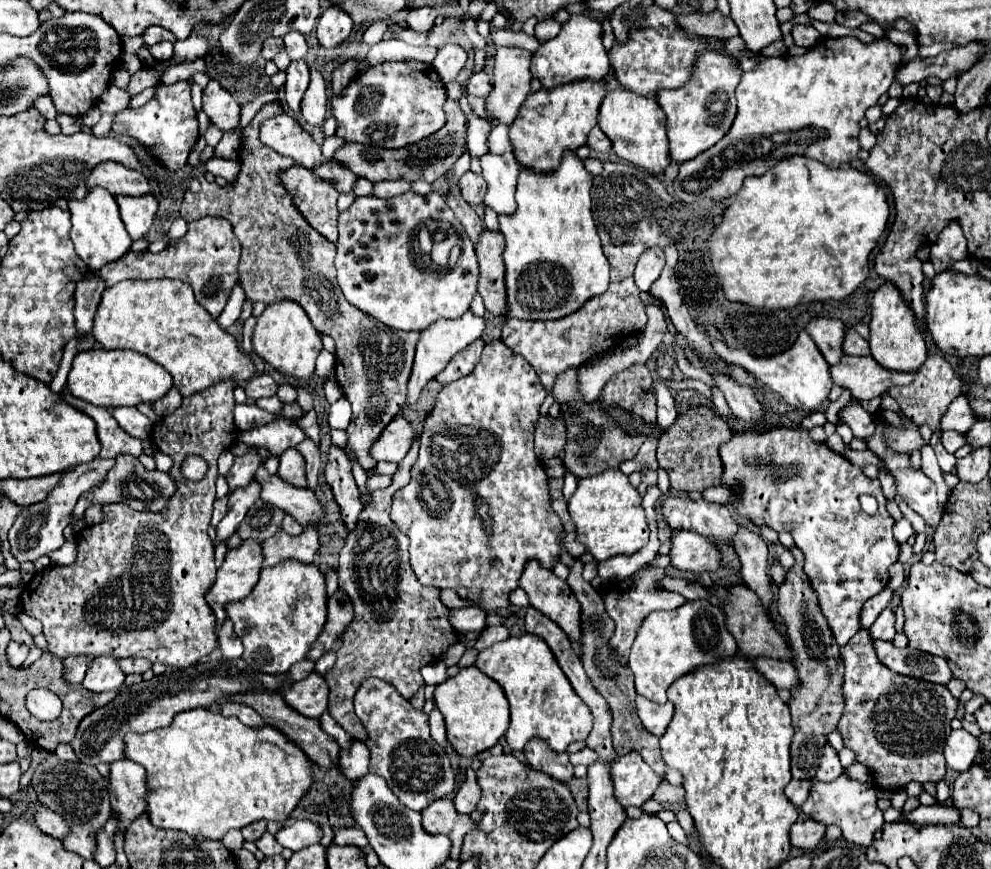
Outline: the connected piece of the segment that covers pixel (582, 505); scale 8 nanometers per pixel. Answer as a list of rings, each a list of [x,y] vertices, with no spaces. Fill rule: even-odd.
[[[608,469],[600,475],[580,479],[570,499],[568,513],[578,529],[578,539],[590,549],[596,561],[604,561],[614,555],[632,555],[648,543],[650,529],[642,509],[642,497],[620,469]]]

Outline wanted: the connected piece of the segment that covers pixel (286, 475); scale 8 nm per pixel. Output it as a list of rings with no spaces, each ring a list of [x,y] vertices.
[[[288,449],[280,455],[280,467],[278,475],[294,485],[294,487],[306,487],[306,473],[304,473],[304,457],[296,449]]]

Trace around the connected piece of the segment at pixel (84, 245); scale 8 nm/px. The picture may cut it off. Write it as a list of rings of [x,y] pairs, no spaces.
[[[94,187],[86,193],[84,199],[72,199],[70,201],[70,213],[72,213],[72,241],[76,245],[76,253],[84,259],[84,263],[90,269],[102,269],[106,263],[118,261],[130,251],[132,239],[128,239],[128,233],[124,231],[124,223],[118,213],[116,199],[108,195],[102,187]]]

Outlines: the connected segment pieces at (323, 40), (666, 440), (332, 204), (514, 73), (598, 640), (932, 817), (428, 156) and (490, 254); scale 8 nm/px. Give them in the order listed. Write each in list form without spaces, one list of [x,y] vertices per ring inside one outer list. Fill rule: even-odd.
[[[328,7],[316,25],[316,37],[318,43],[326,49],[332,49],[340,43],[344,43],[352,33],[352,19],[348,19],[348,13],[340,11],[338,7]]]
[[[708,407],[688,409],[686,413],[678,415],[676,423],[670,427],[666,435],[658,441],[658,465],[668,471],[670,485],[676,491],[704,491],[706,487],[720,485],[722,463],[718,455],[720,443],[730,439],[728,423]]]
[[[292,165],[288,171],[280,171],[280,183],[292,195],[294,207],[300,215],[326,239],[336,243],[338,231],[338,209],[336,209],[336,191],[328,183],[318,183],[310,169],[302,165]]]
[[[498,47],[494,65],[494,89],[488,95],[488,111],[494,115],[494,125],[510,125],[520,105],[530,93],[530,59],[532,53],[520,47]]]
[[[576,559],[570,567],[570,575],[568,575],[568,585],[572,587],[576,599],[582,605],[582,665],[590,677],[590,681],[594,683],[594,687],[598,689],[598,693],[608,701],[612,715],[614,715],[614,723],[612,723],[612,743],[618,755],[626,755],[630,751],[636,751],[642,755],[642,759],[656,771],[660,773],[660,777],[664,779],[664,769],[666,763],[662,761],[660,755],[660,747],[658,747],[658,737],[654,737],[652,733],[644,731],[638,715],[636,715],[636,705],[634,705],[634,697],[636,697],[636,689],[634,689],[634,677],[632,671],[628,667],[620,667],[616,665],[616,657],[614,651],[610,649],[608,641],[612,637],[614,631],[614,623],[608,619],[608,613],[604,609],[604,601],[598,595],[598,591],[582,579],[582,567],[584,563],[580,559]]]
[[[930,805],[930,807],[918,807],[912,813],[906,813],[904,819],[908,823],[920,823],[920,825],[938,825],[938,823],[958,823],[960,813],[952,805]]]
[[[448,99],[444,105],[444,111],[448,115],[448,121],[442,129],[438,129],[434,135],[422,139],[420,143],[402,147],[402,149],[380,149],[380,147],[368,147],[368,145],[360,145],[360,143],[346,143],[340,151],[336,151],[334,159],[344,163],[350,171],[356,171],[356,175],[376,183],[376,181],[384,181],[384,179],[404,179],[404,181],[426,181],[426,183],[434,183],[436,179],[440,179],[442,175],[446,175],[446,171],[456,163],[456,159],[466,151],[466,127],[468,127],[468,119],[460,107],[458,101]]]
[[[490,229],[484,231],[476,255],[480,263],[480,281],[478,281],[478,293],[484,299],[486,309],[494,317],[506,317],[508,315],[508,301],[506,301],[506,283],[504,283],[504,253],[506,241],[502,233],[494,233]]]

